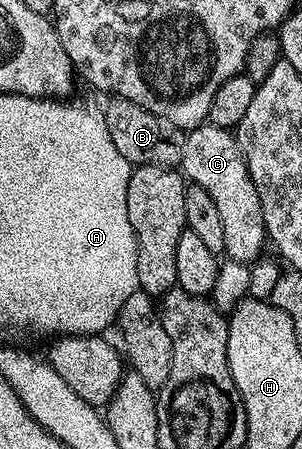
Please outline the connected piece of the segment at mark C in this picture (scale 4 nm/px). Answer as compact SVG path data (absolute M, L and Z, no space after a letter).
M209 121L187 130L180 170L190 183L200 185L204 193L212 197L216 213L220 213L224 225L225 258L253 264L268 240L264 209L260 209L260 195L256 193L256 185L252 185L252 177L248 173L242 150L238 148L237 138L227 128Z

